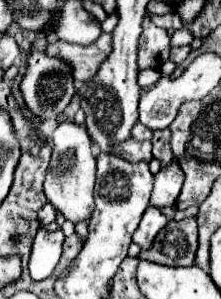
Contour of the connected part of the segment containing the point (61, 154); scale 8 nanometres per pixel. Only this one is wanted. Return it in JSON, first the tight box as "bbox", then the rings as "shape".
{"bbox":[44,124,96,224],"shape":[[[58,124],[52,134],[52,160],[46,170],[44,194],[48,202],[62,212],[62,216],[74,224],[88,220],[94,212],[94,172],[96,160],[92,154],[92,140],[86,128],[76,124]]]}

